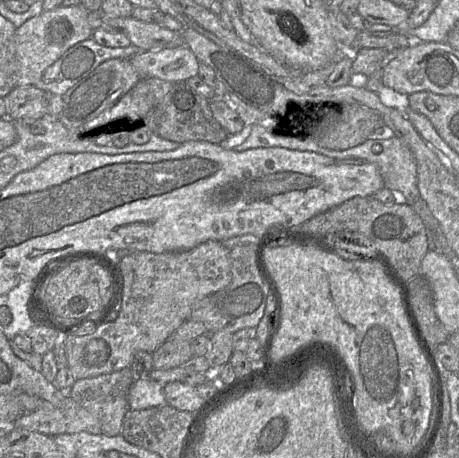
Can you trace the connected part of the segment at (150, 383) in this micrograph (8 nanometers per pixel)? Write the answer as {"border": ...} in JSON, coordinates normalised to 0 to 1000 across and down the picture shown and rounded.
{"border":[[[296,823],[279,860],[281,893],[312,895],[362,884],[357,845],[325,823]]]}

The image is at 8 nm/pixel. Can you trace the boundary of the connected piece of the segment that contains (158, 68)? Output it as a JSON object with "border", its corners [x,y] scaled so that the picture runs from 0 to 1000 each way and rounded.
{"border":[[[410,100],[307,111],[283,135],[307,170],[338,168],[375,181],[431,164],[436,133]]]}

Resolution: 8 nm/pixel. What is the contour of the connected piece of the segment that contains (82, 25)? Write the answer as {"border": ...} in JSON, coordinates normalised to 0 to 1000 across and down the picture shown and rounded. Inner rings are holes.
{"border":[[[126,13],[115,22],[94,24],[35,61],[31,76],[33,129],[37,135],[37,188],[76,188],[94,157],[126,131],[150,105],[196,83],[203,63],[192,48],[183,15]]]}

